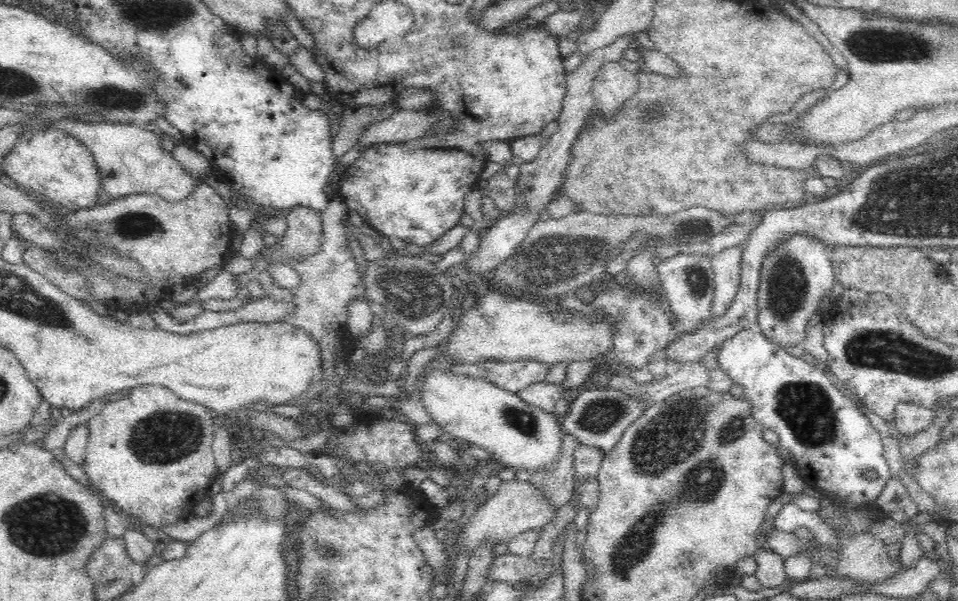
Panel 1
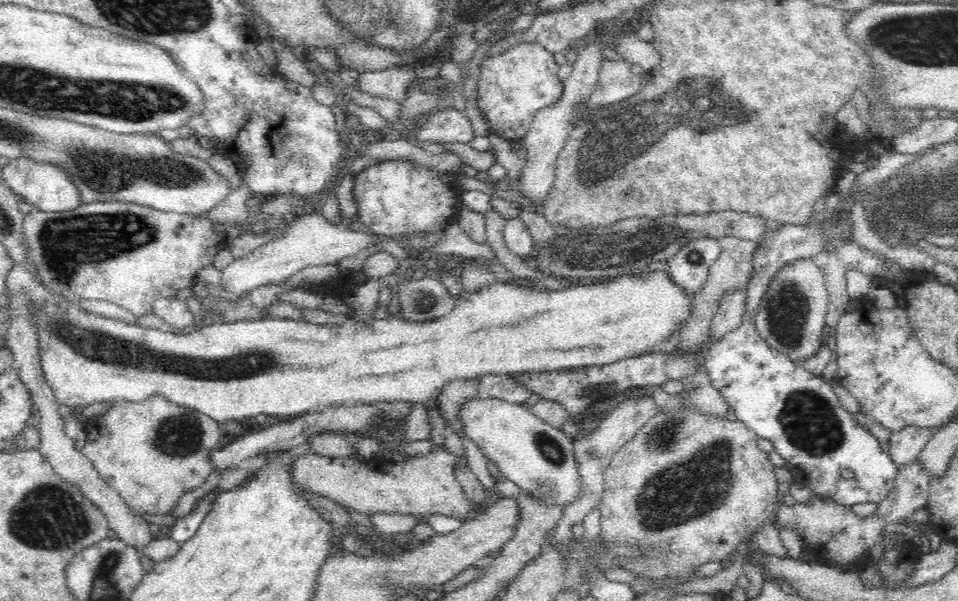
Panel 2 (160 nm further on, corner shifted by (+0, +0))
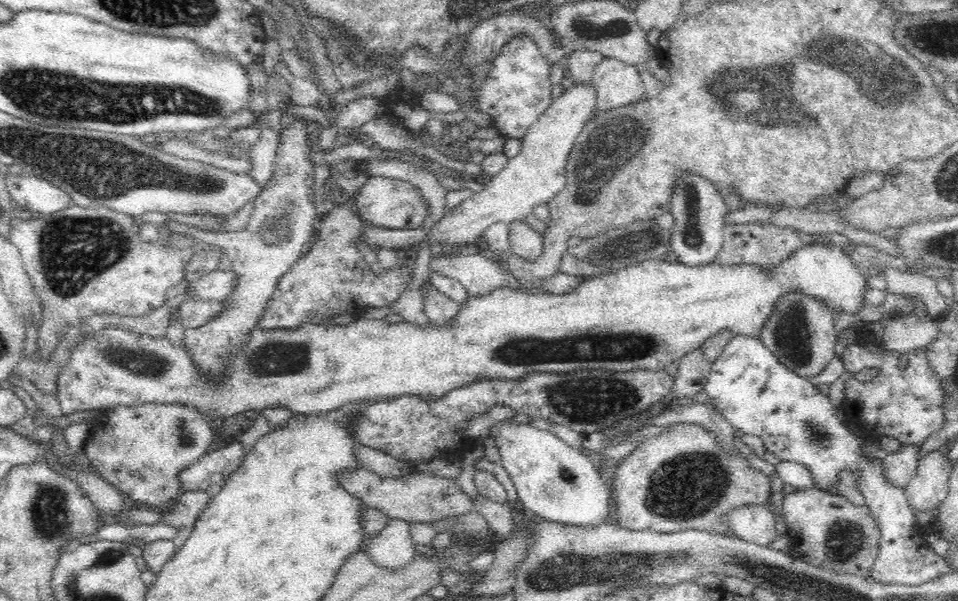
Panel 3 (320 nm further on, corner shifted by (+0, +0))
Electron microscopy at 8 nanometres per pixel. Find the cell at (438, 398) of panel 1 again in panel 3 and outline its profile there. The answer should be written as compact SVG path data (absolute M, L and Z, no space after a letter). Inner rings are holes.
M511 419L494 424L488 436L495 438L499 462L514 482L524 511L568 526L594 528L611 522L612 489L602 480L596 464L584 451L568 446L561 438L534 428L531 423L516 425Z

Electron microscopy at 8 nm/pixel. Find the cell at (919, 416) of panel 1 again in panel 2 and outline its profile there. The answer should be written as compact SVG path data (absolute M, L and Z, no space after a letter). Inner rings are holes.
M914 424L906 426L891 434L889 449L886 452L898 468L910 466L936 431L937 429L922 428Z

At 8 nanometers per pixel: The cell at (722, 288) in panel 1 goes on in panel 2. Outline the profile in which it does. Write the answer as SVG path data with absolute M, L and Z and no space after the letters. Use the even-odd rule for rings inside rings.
M728 290L716 308L716 316L712 318L709 336L711 342L718 342L728 332L736 330L746 315L746 292L744 290Z

